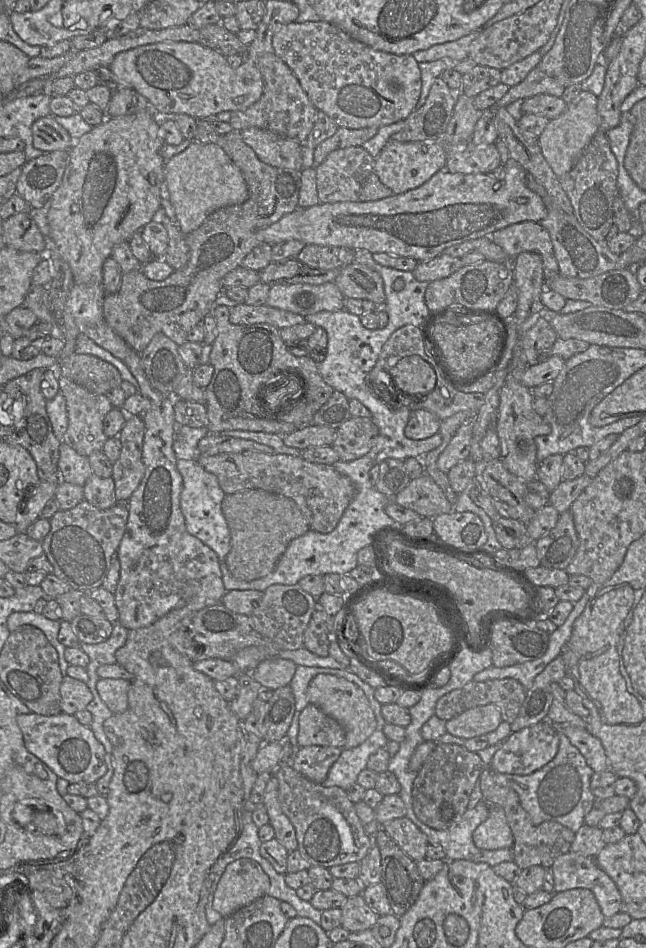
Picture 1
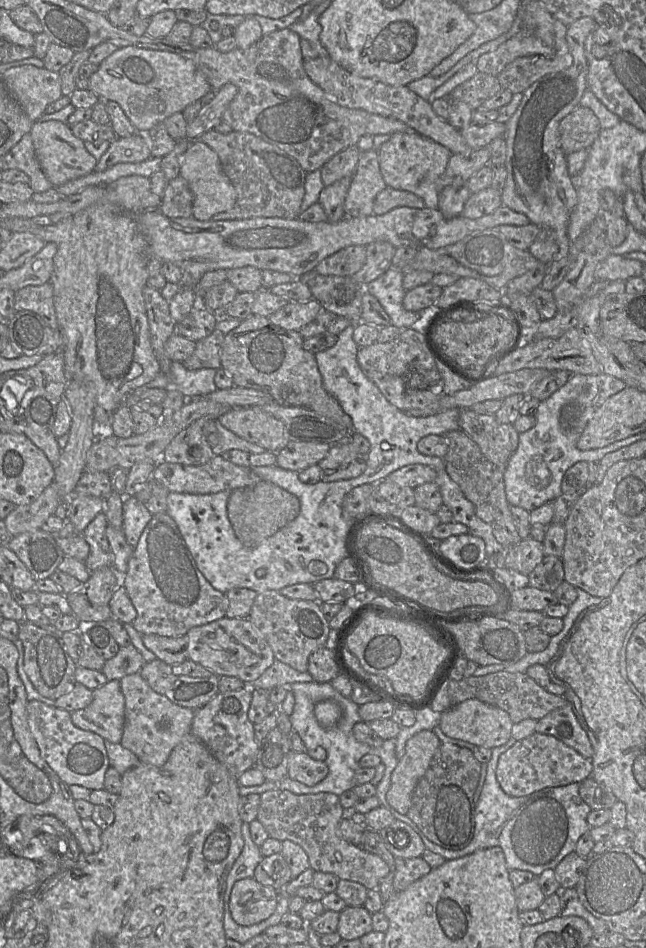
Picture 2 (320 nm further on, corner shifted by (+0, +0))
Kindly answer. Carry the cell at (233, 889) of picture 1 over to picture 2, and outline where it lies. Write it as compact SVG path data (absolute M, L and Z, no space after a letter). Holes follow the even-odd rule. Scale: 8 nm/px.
M254 878L238 880L231 891L229 907L238 925L250 926L270 917L278 905L280 892Z

